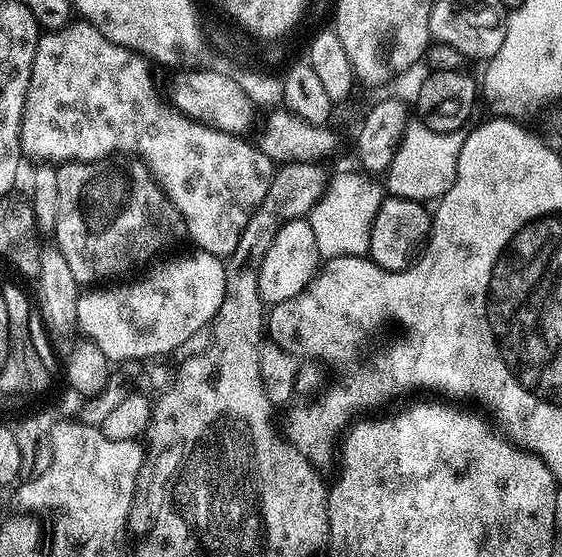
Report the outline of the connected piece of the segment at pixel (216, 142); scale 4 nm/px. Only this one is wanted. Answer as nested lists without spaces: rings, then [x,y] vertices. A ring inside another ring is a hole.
[[[70,23],[64,25],[62,29],[51,29],[42,32],[37,39],[35,47],[35,59],[33,60],[33,70],[31,79],[27,87],[27,95],[23,103],[23,115],[21,116],[21,151],[26,158],[34,157],[37,163],[64,163],[66,161],[103,161],[112,158],[114,155],[132,155],[134,158],[145,162],[153,180],[157,182],[169,202],[177,208],[178,218],[183,222],[184,232],[189,232],[189,237],[194,241],[196,248],[203,253],[210,253],[222,259],[228,257],[231,251],[235,251],[235,243],[239,243],[239,235],[247,227],[247,219],[263,203],[267,195],[267,187],[271,183],[275,172],[275,162],[268,157],[256,144],[253,145],[244,136],[236,133],[224,133],[218,129],[212,129],[209,125],[204,125],[202,121],[193,121],[187,115],[183,115],[164,96],[157,94],[157,85],[153,82],[153,73],[150,62],[141,54],[133,52],[132,49],[111,43],[98,31],[94,25],[88,23]]]

